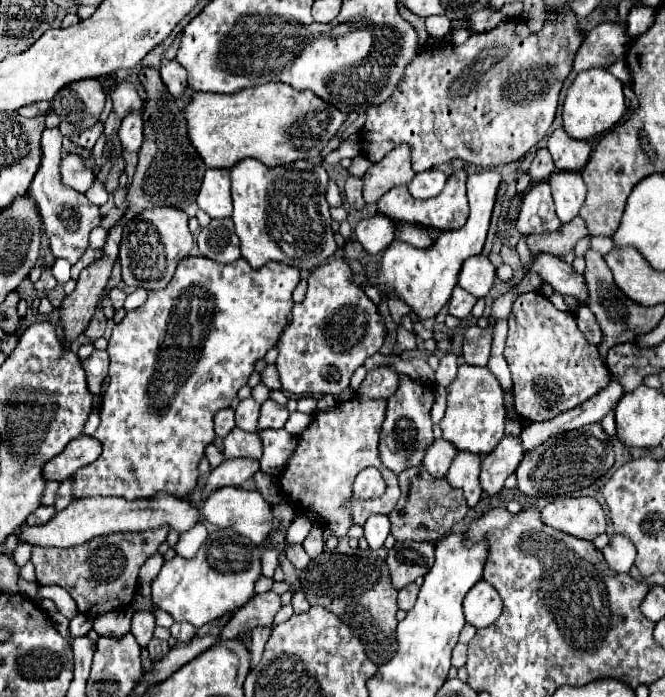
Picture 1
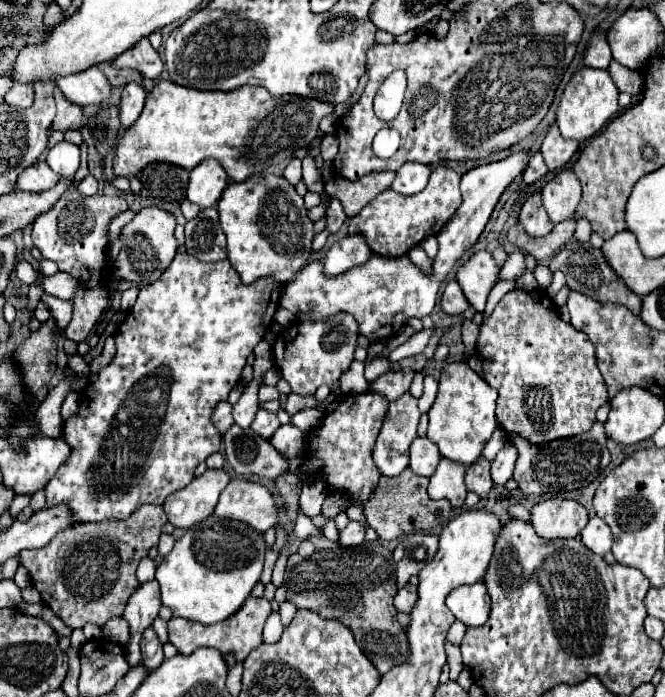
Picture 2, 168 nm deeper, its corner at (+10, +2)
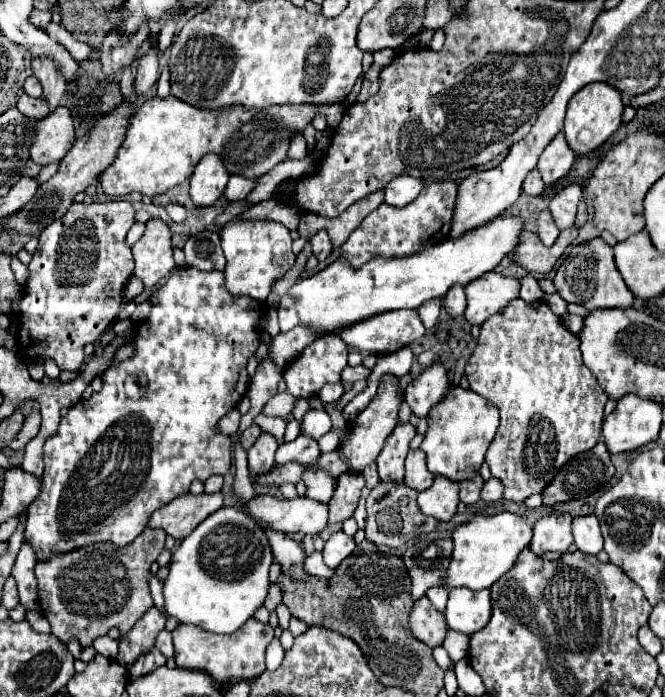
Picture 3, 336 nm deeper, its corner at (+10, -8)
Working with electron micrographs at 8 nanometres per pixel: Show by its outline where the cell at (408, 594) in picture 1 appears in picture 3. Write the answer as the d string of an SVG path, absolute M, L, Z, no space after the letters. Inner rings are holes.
M424 596L414 604L414 610L410 614L410 628L414 636L422 642L426 642L430 648L442 646L444 636L448 632L444 614L432 606L432 602Z

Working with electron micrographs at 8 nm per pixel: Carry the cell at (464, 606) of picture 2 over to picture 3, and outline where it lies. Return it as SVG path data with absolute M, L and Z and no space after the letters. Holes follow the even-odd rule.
M456 588L448 592L446 602L446 622L452 630L474 634L482 630L490 622L492 604L490 604L490 590L472 592L468 588Z

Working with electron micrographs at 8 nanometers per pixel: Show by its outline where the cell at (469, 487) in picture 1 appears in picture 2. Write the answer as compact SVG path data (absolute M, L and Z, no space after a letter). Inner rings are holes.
M440 460L434 476L430 476L428 494L432 500L450 500L454 508L464 506L466 488L464 488L464 464L456 464L452 460Z

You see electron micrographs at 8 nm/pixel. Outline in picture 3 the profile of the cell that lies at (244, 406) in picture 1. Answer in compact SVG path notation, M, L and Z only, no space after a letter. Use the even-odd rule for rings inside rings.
M252 424L252 426L248 426L244 432L242 432L242 436L240 436L240 444L242 444L242 448L244 450L248 450L256 440L258 440L258 436L262 434L262 430L256 426L256 424Z

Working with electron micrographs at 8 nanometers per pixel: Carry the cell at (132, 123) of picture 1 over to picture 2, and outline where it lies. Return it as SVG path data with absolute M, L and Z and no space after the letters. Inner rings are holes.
M126 84L124 92L122 92L122 100L120 100L120 124L124 130L130 128L138 120L142 108L144 108L144 100L146 100L146 94L144 94L142 86Z

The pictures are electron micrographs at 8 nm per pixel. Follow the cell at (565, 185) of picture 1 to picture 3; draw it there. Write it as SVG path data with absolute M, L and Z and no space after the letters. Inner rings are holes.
M578 184L566 186L562 192L558 192L550 202L550 212L554 216L554 222L560 230L572 228L576 218L576 208L582 198L582 190Z

